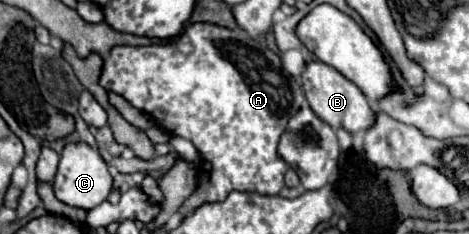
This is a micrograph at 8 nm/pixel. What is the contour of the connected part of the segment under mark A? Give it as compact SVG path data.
M189 24L177 38L151 46L115 46L105 58L101 72L101 84L105 90L123 96L137 110L147 114L155 126L171 136L191 140L201 156L197 190L179 208L181 218L197 210L207 202L223 202L229 192L257 192L279 194L285 186L283 176L287 162L277 154L277 144L287 128L291 116L301 108L305 94L301 82L297 84L289 76L275 52L257 38L249 38L241 28L223 28L217 24Z

